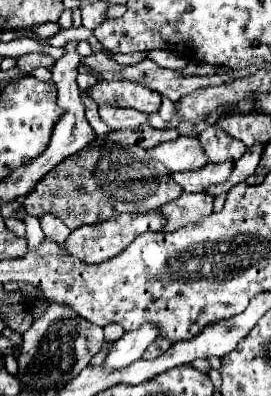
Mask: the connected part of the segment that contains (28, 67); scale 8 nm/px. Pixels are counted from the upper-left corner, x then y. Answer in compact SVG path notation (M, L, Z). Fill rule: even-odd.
M26 53L26 55L16 57L16 61L18 61L18 67L20 67L22 71L34 71L36 67L46 67L46 69L50 69L50 67L54 65L54 59L52 59L52 57L46 59L46 55L42 57L42 53Z

